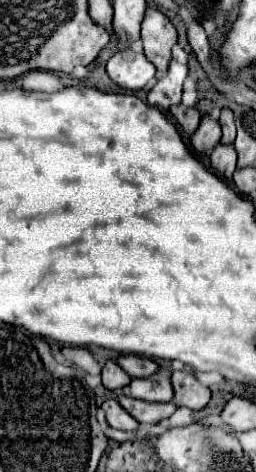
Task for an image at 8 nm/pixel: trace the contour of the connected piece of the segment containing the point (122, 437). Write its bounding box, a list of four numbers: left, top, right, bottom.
[107,428,137,442]

